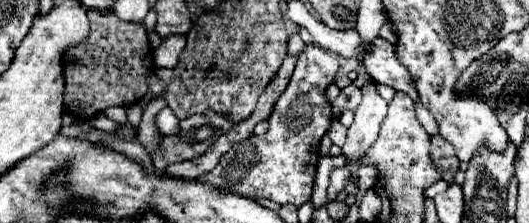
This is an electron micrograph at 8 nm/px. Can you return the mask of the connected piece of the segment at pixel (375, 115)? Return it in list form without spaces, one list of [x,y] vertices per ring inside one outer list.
[[[372,81],[362,87],[362,103],[354,113],[354,123],[348,127],[348,139],[342,147],[342,153],[348,155],[348,161],[360,157],[376,141],[382,117],[386,117],[386,101],[380,97]]]

